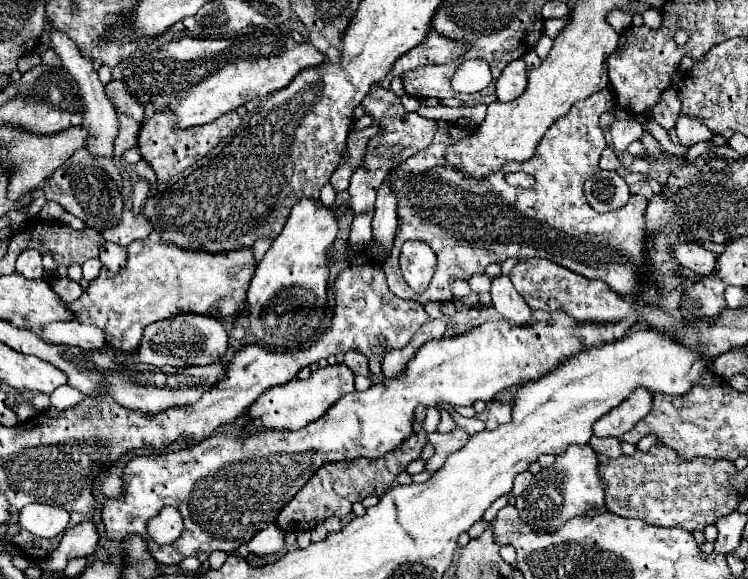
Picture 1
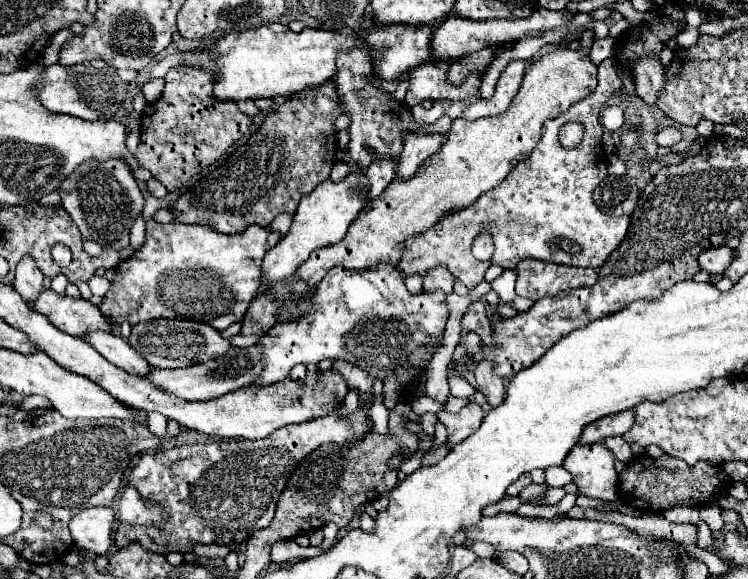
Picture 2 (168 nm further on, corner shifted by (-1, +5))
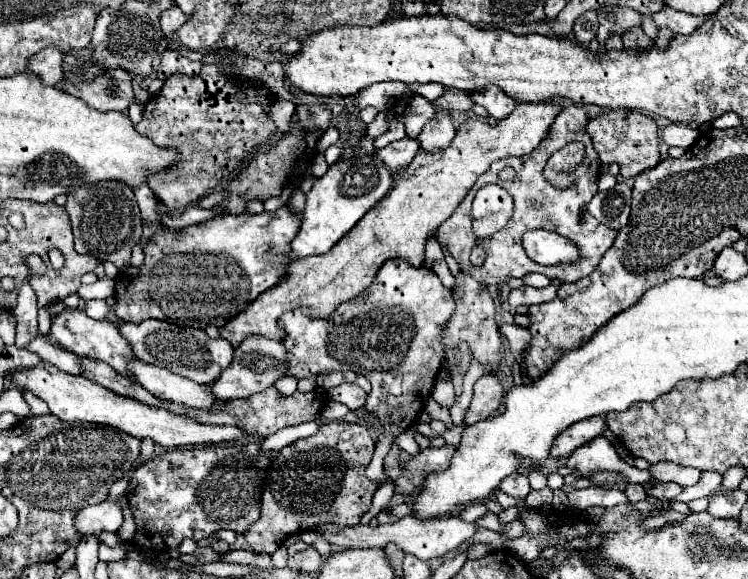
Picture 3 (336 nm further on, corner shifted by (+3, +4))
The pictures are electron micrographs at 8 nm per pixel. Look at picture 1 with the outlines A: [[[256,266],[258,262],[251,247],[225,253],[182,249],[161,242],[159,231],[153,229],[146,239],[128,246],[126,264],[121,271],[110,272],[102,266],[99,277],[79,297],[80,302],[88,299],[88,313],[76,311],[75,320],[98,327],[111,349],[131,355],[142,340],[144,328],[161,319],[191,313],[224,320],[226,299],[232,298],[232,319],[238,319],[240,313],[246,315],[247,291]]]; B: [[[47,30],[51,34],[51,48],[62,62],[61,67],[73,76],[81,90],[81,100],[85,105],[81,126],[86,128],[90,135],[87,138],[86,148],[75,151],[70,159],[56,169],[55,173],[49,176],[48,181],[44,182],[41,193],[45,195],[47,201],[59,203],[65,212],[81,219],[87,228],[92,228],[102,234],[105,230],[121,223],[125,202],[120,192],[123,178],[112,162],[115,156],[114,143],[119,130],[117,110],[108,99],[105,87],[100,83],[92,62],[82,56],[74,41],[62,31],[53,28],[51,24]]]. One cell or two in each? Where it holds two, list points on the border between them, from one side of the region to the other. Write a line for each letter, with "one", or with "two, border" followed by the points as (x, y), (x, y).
A: one
B: two, border (84, 148), (97, 158), (103, 171), (119, 187)

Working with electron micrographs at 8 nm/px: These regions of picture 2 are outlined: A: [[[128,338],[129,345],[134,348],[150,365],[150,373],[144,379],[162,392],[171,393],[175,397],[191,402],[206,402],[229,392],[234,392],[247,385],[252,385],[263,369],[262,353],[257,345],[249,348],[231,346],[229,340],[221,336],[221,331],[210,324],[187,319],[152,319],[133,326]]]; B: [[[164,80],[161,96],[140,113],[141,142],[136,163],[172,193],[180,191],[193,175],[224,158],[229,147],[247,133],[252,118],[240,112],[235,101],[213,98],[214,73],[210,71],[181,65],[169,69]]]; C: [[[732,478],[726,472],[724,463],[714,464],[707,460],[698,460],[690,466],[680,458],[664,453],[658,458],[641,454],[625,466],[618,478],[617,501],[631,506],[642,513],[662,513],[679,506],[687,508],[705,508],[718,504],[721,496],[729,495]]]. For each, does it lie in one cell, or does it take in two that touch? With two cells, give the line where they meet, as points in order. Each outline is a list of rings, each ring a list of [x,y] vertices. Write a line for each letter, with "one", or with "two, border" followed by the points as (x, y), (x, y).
A: two, border (231, 347), (219, 356), (192, 365), (167, 368), (150, 367)
B: one
C: one

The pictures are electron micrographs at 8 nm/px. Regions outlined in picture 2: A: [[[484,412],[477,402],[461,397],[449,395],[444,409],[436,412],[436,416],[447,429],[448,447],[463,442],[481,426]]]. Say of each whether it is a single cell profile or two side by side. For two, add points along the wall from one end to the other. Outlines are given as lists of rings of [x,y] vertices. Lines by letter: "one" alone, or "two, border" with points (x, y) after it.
A: two, border (471, 400), (455, 412), (443, 409)

